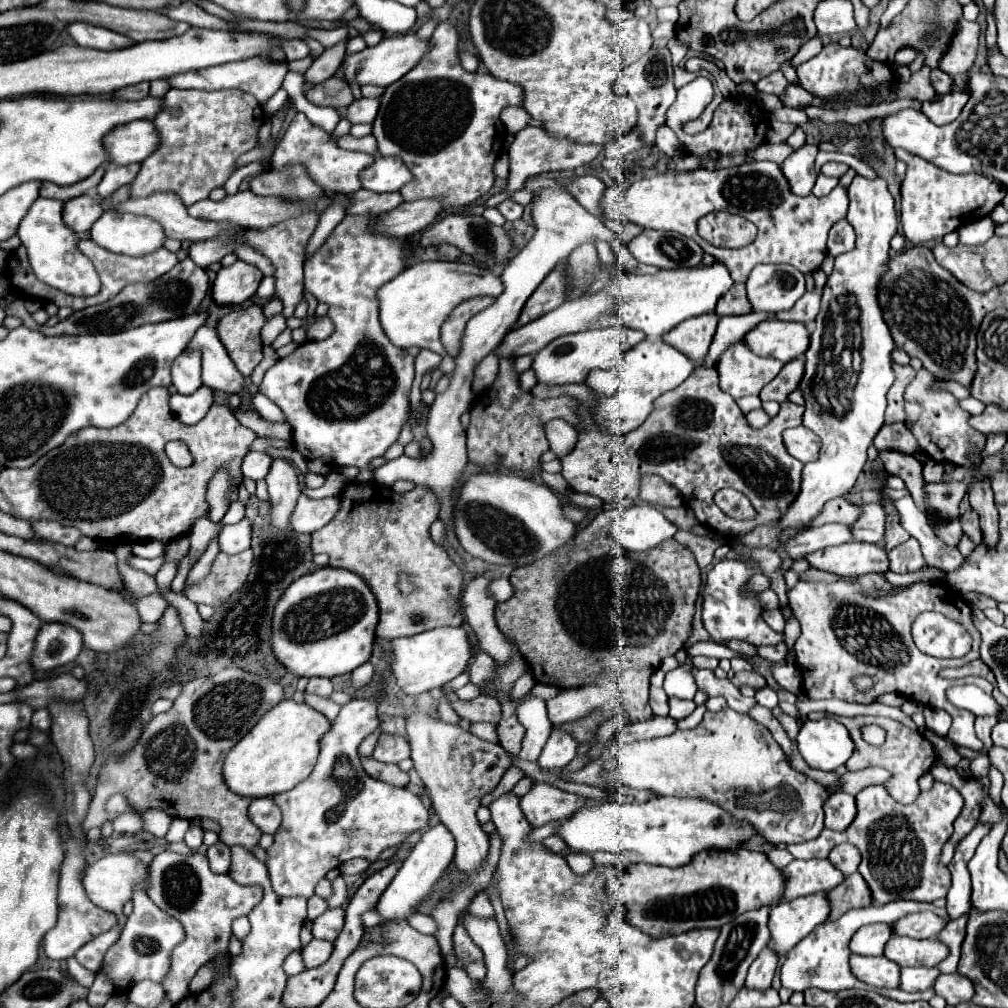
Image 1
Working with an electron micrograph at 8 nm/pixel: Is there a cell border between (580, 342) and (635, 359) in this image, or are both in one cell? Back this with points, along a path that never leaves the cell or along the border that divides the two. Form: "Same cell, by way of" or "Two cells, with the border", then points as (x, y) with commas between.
Two cells, with the border (584, 384), (591, 371), (595, 369), (612, 369), (620, 365), (624, 354), (646, 338)

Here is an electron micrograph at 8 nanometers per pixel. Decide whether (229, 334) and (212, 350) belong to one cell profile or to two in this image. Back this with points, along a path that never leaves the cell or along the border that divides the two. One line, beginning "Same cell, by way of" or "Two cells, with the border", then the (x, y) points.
Two cells, with the border (216, 328), (221, 343), (225, 346), (229, 357), (231, 357), (235, 367), (243, 374), (244, 378)

